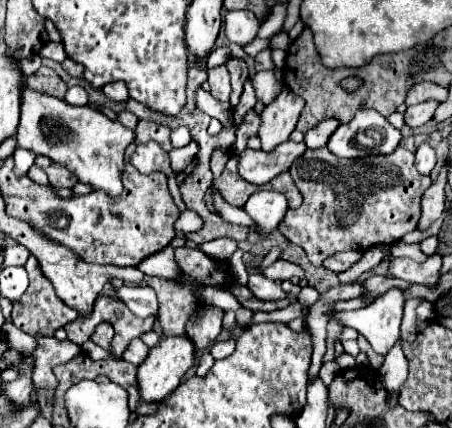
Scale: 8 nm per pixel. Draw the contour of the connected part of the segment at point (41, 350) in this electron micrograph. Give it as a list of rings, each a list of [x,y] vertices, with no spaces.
[[[37,337],[35,347],[35,371],[33,371],[33,383],[37,387],[57,387],[57,379],[51,369],[59,363],[71,361],[77,353],[81,353],[81,347],[73,341],[65,339],[59,341],[55,337]]]

